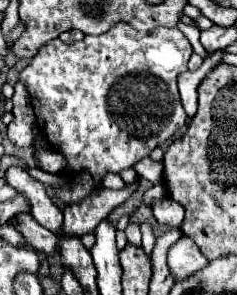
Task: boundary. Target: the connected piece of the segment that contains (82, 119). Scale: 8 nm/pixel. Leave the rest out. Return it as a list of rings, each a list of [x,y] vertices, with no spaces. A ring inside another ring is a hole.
[[[124,22],[112,26],[108,32],[100,34],[100,36],[84,36],[80,42],[74,42],[74,44],[64,44],[62,40],[56,38],[56,40],[44,44],[42,50],[38,50],[38,54],[32,58],[30,66],[20,72],[20,80],[26,84],[26,88],[30,92],[30,100],[32,100],[32,108],[34,108],[40,132],[46,136],[46,140],[52,144],[52,148],[56,152],[60,152],[60,154],[66,156],[68,170],[74,170],[74,172],[78,170],[80,172],[78,176],[74,176],[74,186],[72,188],[60,188],[60,190],[56,190],[56,196],[60,200],[64,200],[68,204],[68,202],[86,198],[94,190],[102,190],[102,178],[108,172],[116,172],[118,174],[122,168],[134,166],[138,160],[142,160],[144,156],[148,156],[156,146],[160,146],[162,142],[166,142],[178,128],[182,128],[186,124],[186,114],[184,114],[184,108],[180,104],[180,96],[178,96],[178,88],[176,88],[176,78],[178,78],[180,72],[188,70],[186,64],[190,60],[190,54],[192,54],[192,46],[190,46],[188,38],[178,28],[154,28],[150,32],[140,32],[140,30],[134,30],[130,24],[124,24]]]

